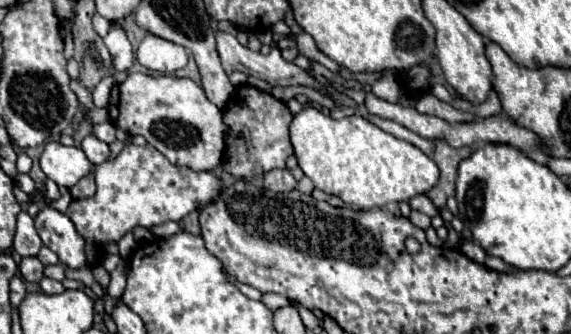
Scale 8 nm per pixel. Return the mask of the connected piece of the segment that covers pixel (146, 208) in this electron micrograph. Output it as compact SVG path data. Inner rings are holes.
M126 144L114 160L94 166L96 194L92 198L72 200L68 206L68 218L78 232L86 238L88 264L94 266L100 260L100 252L108 242L118 242L126 232L136 226L152 228L168 220L180 222L186 214L208 206L222 190L222 180L212 172L202 170L202 200L200 200L200 172L188 166L174 166L154 146Z

